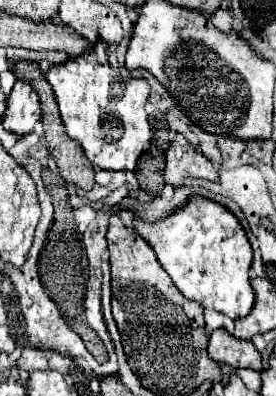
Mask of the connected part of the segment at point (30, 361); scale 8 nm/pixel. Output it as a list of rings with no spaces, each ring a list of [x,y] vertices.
[[[26,346],[22,350],[22,356],[18,360],[18,366],[22,370],[26,370],[26,372],[30,372],[30,370],[46,370],[48,368],[48,356],[46,356],[44,350]]]

